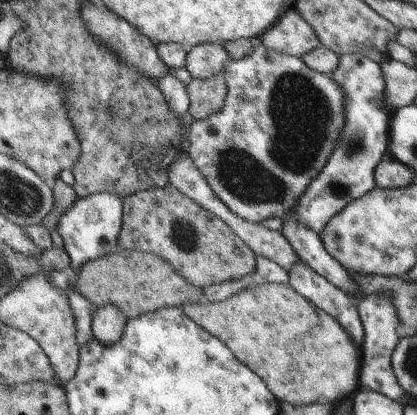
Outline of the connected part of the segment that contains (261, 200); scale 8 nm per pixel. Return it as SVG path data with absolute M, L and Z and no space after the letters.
M262 44L256 47L250 55L239 60L231 60L230 63L227 63L225 65L225 78L226 101L224 102L223 108L220 108L220 111L217 111L217 113L209 115L206 119L193 119L192 124L190 125L189 156L194 160L198 169L205 175L213 192L225 203L225 206L235 216L249 222L268 221L268 219L274 219L278 216L279 220L283 221L280 233L292 246L294 253L298 257L298 261L310 266L318 275L324 277L326 281L329 281L334 287L342 290L345 294L354 294L357 291L357 283L351 278L350 273L348 273L333 257L330 257L329 253L326 253L324 246L321 244L320 237L312 230L307 230L304 226L301 226L295 220L291 219L293 205L298 199L299 194L301 194L312 179L320 173L320 170L324 167L328 156L332 153L332 150L338 141L344 123L344 100L340 85L338 85L338 83L336 83L329 75L321 74L310 69L301 58L274 51Z

